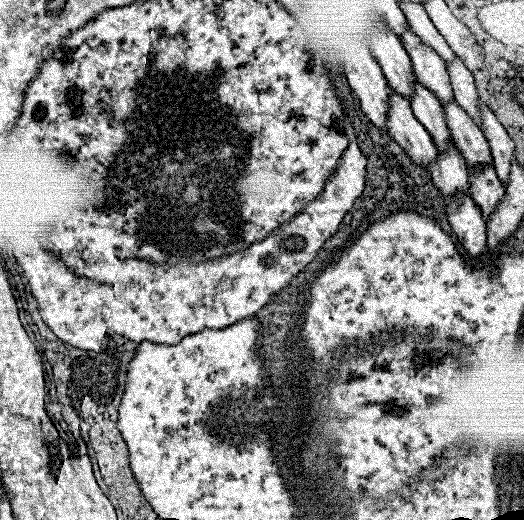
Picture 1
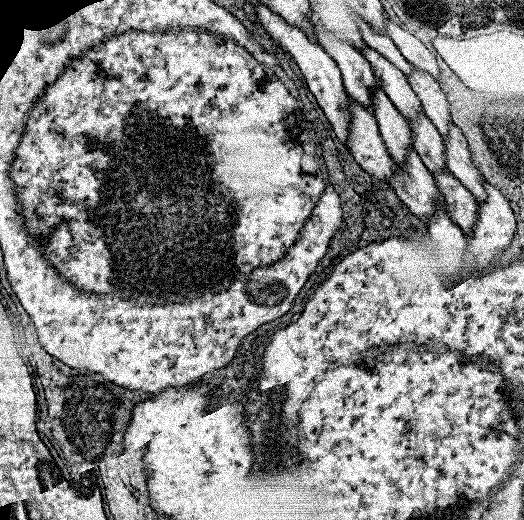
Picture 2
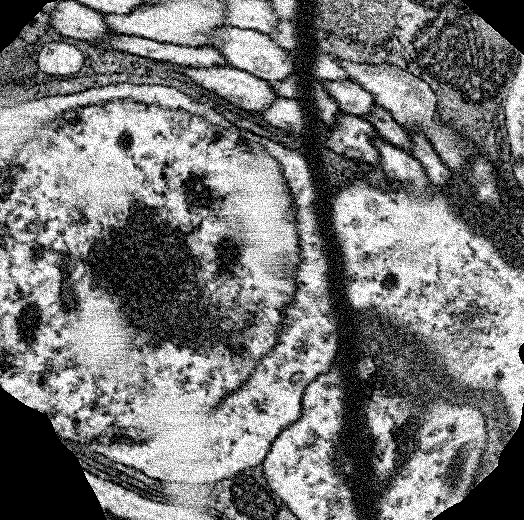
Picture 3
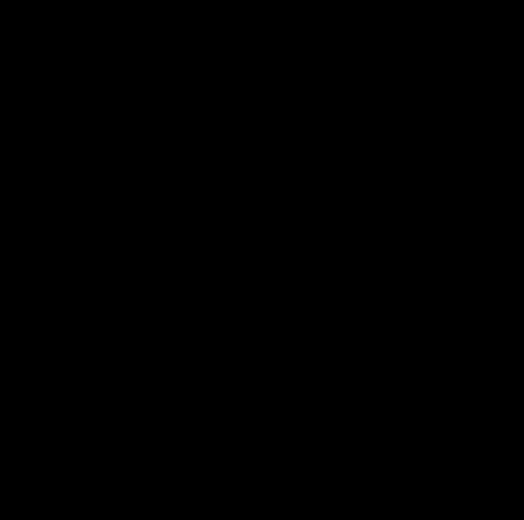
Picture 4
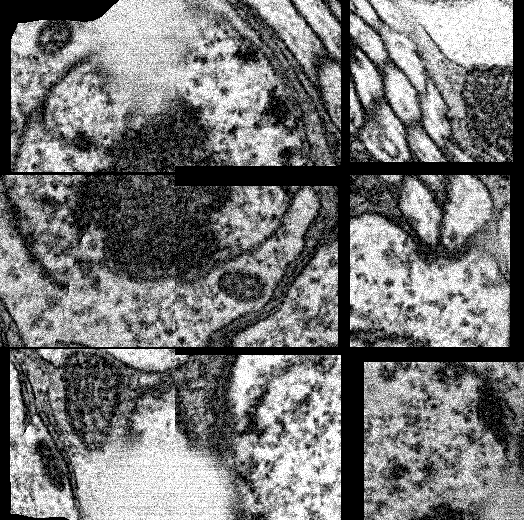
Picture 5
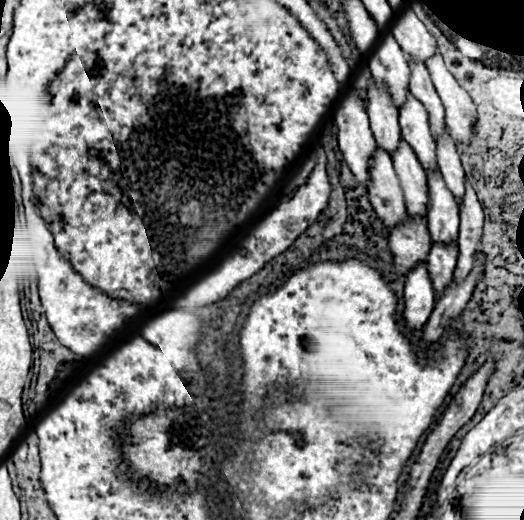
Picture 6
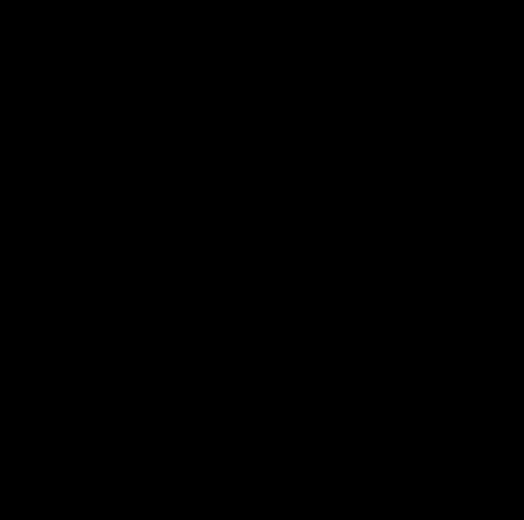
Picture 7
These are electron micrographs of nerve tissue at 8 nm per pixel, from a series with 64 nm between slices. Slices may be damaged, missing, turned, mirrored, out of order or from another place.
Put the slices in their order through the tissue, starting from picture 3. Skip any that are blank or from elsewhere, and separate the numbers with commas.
3, 6, 1, 2, 5

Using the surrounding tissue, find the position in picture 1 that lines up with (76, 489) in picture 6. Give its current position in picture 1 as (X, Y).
(163, 478)

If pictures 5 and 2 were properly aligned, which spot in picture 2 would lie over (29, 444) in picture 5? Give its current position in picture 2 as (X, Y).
(29, 466)

